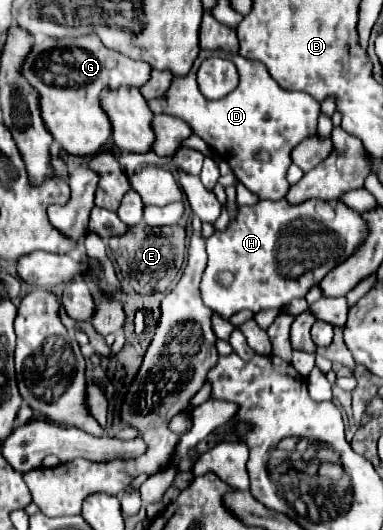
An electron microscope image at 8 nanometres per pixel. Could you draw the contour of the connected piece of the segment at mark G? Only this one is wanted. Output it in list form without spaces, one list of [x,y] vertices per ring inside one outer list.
[[[95,34],[79,38],[45,38],[35,44],[23,66],[23,76],[41,92],[43,122],[53,138],[75,156],[95,156],[111,144],[111,120],[101,108],[101,90],[121,86],[143,86],[151,78],[147,62],[131,60],[125,54],[109,50]]]

